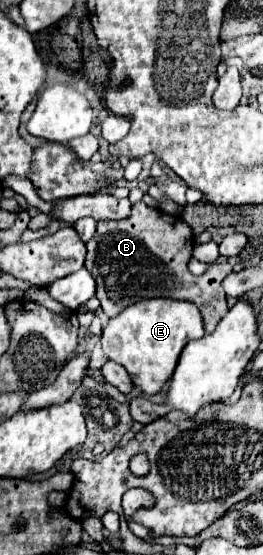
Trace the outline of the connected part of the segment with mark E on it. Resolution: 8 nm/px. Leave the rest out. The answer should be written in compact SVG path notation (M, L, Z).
M151 298L135 302L127 306L119 316L111 318L103 328L101 346L109 360L119 362L127 370L135 388L139 388L143 394L157 394L173 376L185 344L203 336L203 318L193 302Z

